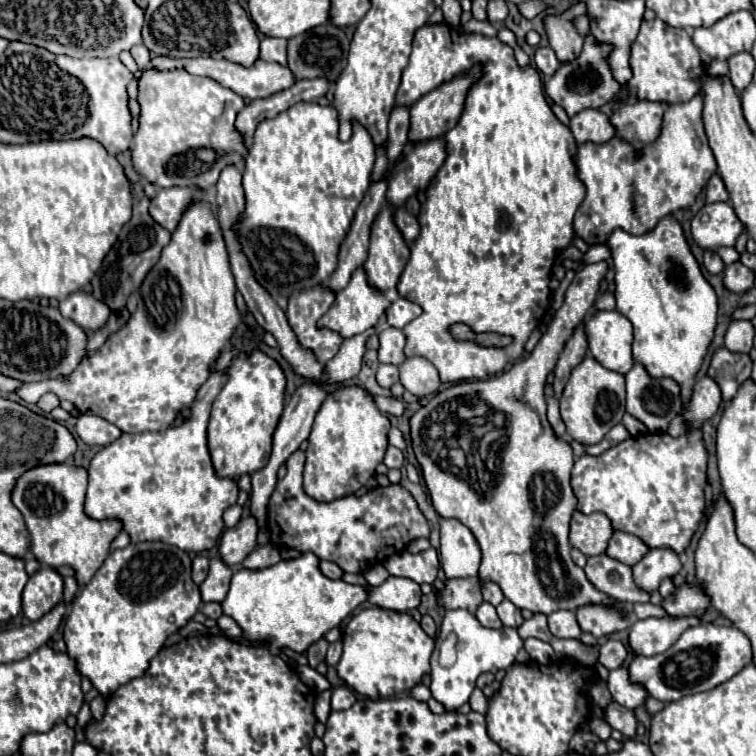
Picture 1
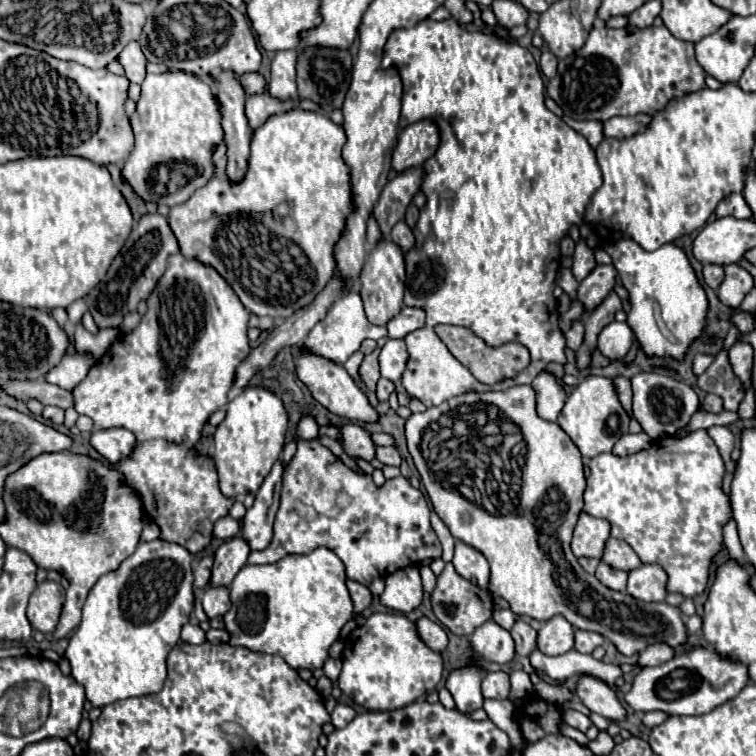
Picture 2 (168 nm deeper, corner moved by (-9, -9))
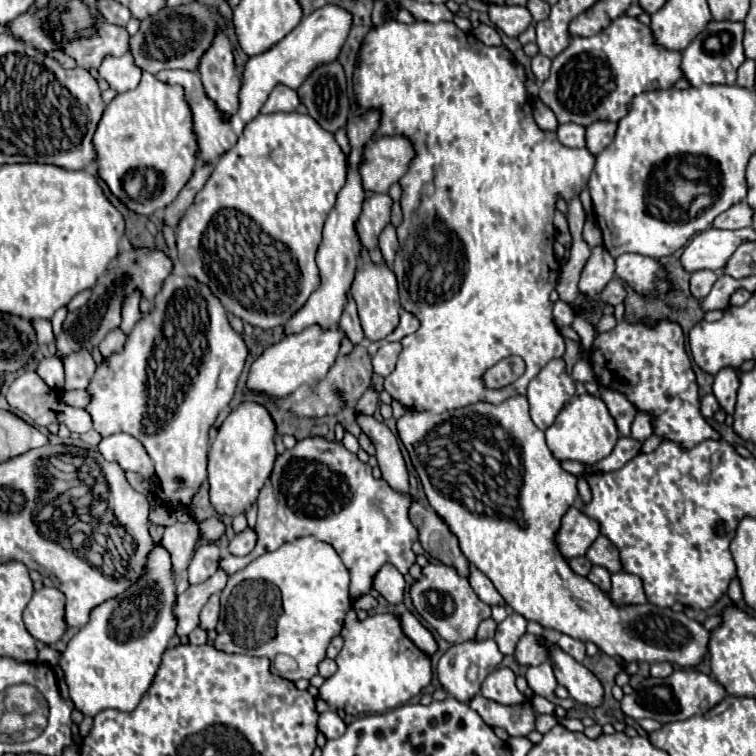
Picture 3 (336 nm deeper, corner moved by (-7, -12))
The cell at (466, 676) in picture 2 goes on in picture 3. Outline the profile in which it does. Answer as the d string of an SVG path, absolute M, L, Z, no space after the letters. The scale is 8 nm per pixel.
M474 696L468 704L480 712L490 728L504 728L510 736L528 736L536 728L536 716L554 712L554 704L542 696L538 700L538 708L530 708L530 702L528 706L502 706L494 700L486 700L484 696Z

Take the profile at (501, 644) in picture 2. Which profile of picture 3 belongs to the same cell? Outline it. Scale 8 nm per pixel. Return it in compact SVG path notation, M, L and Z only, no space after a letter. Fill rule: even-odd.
M468 640L468 642L460 642L460 644L450 646L450 650L446 650L442 654L442 658L438 660L438 666L436 666L436 676L438 676L440 686L452 698L456 698L460 702L470 702L476 694L480 694L480 686L482 686L484 678L490 672L494 672L500 662L502 662L502 652L496 648L496 642L494 640L482 640L482 642ZM472 666L476 666L476 678L474 680L468 678L468 670Z

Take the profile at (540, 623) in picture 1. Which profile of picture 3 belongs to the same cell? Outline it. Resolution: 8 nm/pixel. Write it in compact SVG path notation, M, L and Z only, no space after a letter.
M510 614L504 622L498 624L494 640L502 654L514 654L516 640L520 640L522 634L526 634L528 621L520 614Z

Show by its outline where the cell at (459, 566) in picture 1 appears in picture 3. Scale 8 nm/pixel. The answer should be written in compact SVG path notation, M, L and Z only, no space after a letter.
M472 566L472 572L470 572L470 578L468 578L468 580L470 580L470 586L474 588L474 592L478 594L478 598L480 598L482 602L486 602L486 604L490 604L490 606L498 606L498 604L506 606L504 598L502 598L500 592L494 588L494 584L490 582L490 578L484 576L478 568Z

